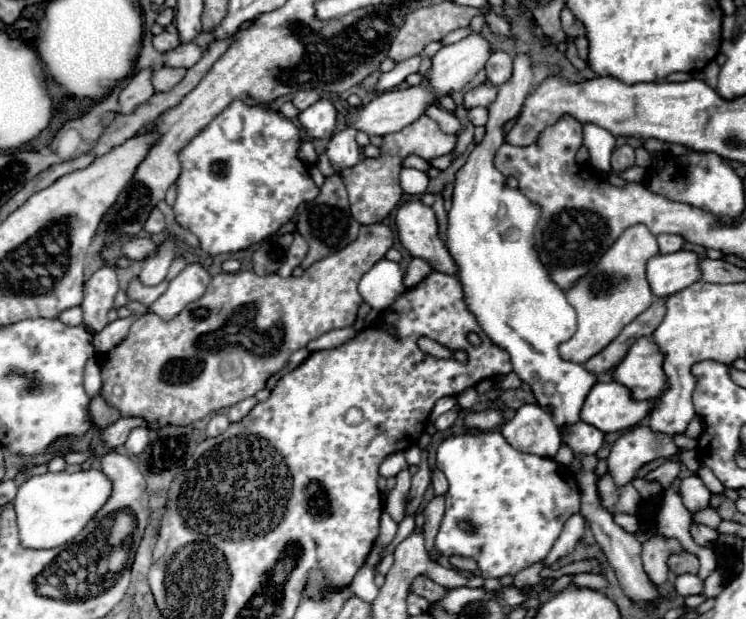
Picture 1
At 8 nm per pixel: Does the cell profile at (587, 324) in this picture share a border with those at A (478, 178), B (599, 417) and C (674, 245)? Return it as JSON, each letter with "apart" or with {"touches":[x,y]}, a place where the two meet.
{"A":{"touches":[571,336]},"B":"apart","C":{"touches":[657,244]}}

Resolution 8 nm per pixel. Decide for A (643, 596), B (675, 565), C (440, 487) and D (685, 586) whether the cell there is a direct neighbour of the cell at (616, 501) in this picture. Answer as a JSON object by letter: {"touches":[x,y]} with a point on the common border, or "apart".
{"A":{"touches":[600,499]},"B":"apart","C":"apart","D":"apart"}

